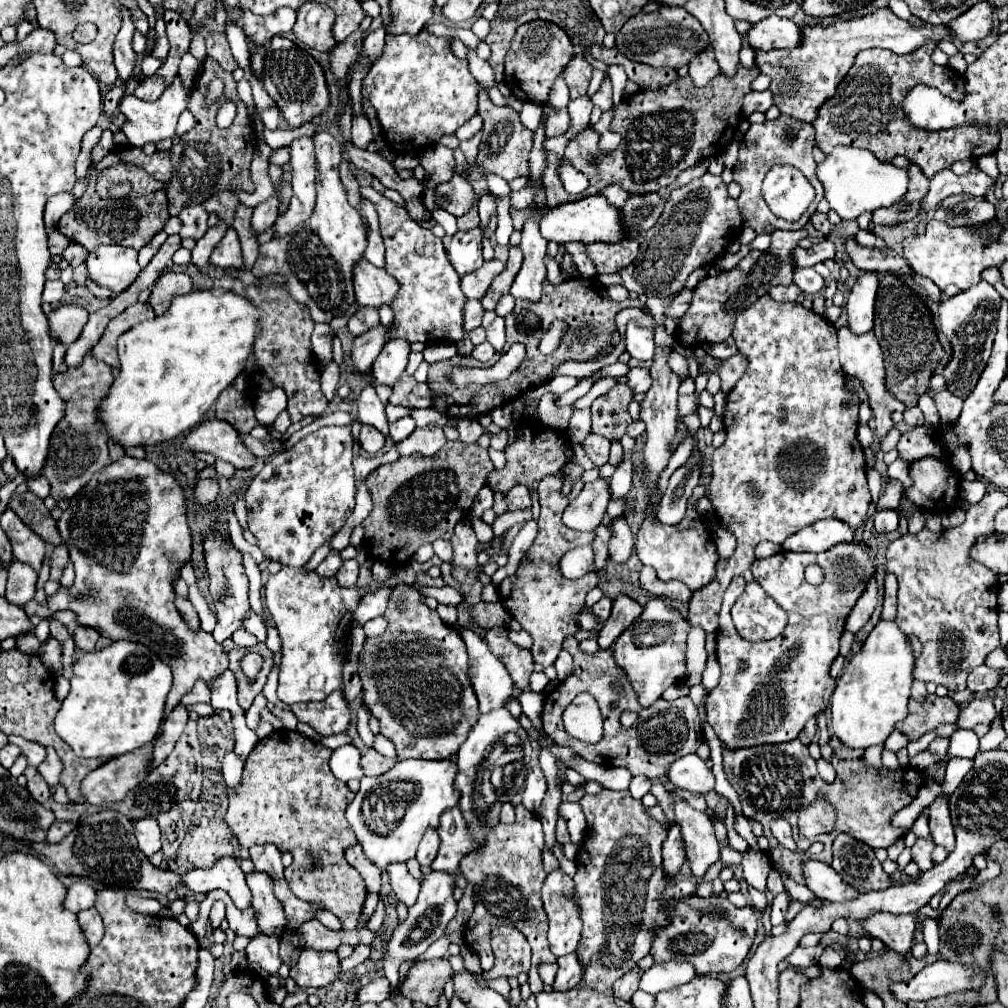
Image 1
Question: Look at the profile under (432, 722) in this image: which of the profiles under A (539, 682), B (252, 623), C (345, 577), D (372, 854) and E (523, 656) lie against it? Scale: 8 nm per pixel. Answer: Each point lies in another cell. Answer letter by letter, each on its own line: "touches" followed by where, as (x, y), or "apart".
A: apart
B: apart
C: apart
D: touches (425, 759)
E: apart

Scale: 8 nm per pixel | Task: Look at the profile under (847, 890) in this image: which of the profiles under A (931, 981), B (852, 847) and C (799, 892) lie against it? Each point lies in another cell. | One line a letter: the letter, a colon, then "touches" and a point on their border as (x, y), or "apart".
A: apart
B: touches (844, 880)
C: touches (811, 891)

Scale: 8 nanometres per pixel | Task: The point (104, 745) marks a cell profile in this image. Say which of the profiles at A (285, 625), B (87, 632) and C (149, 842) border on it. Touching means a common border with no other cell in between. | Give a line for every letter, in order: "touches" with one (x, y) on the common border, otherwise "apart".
A: apart
B: touches (87, 651)
C: apart

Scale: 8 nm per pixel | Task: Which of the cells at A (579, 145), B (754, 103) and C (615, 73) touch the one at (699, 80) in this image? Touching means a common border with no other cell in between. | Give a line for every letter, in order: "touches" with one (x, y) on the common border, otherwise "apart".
A: touches (705, 85)
B: apart
C: apart

